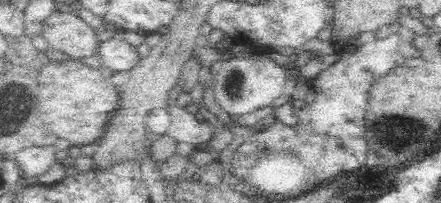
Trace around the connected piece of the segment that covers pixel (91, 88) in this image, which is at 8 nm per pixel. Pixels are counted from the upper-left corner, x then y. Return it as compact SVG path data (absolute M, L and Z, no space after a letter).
M50 62L40 70L38 78L38 112L46 128L62 138L68 140L70 146L82 147L93 145L104 135L104 124L108 123L110 115L116 111L118 96L114 84L90 66L80 62Z

